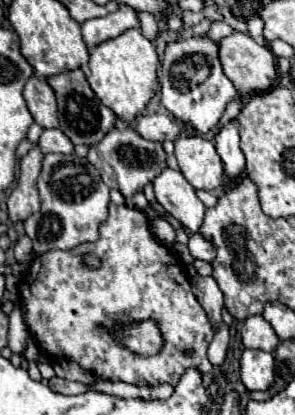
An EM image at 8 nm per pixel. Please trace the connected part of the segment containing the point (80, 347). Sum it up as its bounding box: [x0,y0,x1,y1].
[18,203,214,385]

